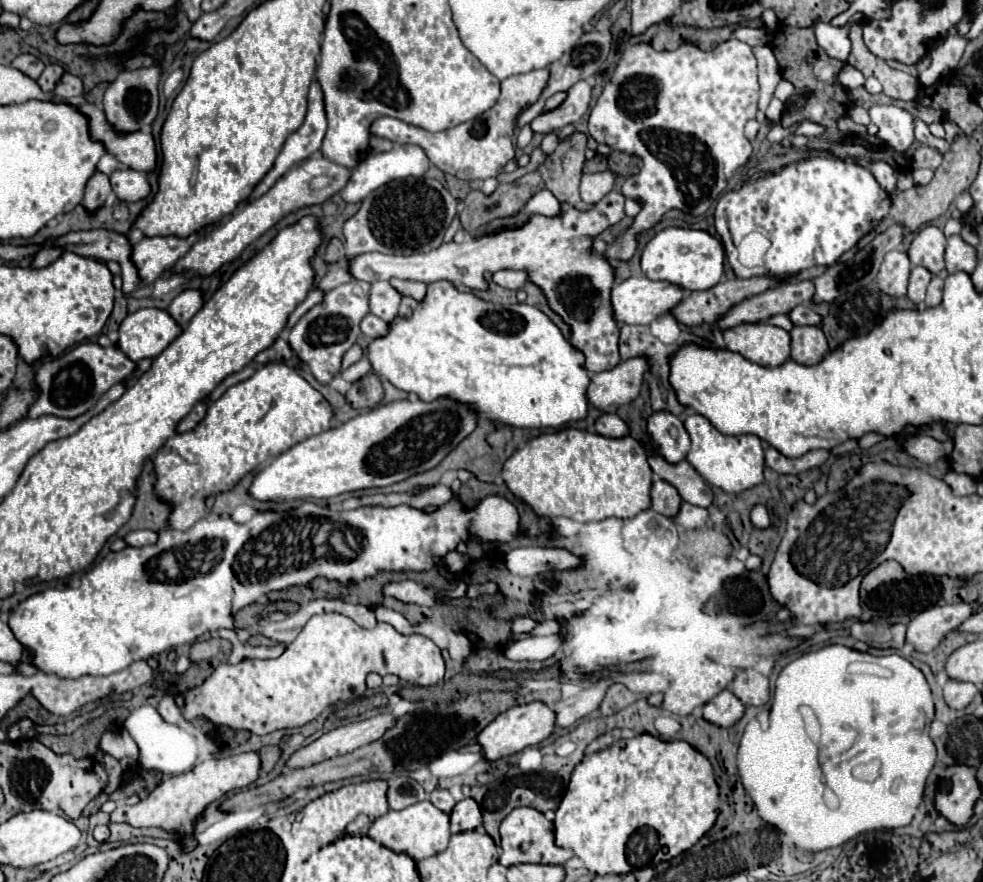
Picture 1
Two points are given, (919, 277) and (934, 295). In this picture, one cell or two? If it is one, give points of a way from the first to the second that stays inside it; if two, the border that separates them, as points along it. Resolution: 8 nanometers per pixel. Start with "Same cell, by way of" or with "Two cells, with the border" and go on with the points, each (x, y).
Two cells, with the border (925, 302), (925, 295), (933, 275)

